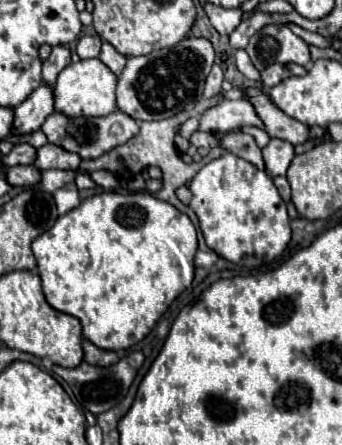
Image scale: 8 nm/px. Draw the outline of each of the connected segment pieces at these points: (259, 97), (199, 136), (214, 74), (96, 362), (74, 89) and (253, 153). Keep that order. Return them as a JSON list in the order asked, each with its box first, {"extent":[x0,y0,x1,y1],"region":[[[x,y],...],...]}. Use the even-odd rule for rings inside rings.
[{"extent":[245,88,311,144],"region":[[[247,88],[245,92],[251,96],[249,102],[255,106],[257,114],[261,114],[261,120],[265,122],[265,132],[271,138],[281,138],[291,144],[305,144],[311,138],[309,126],[289,118],[287,114],[281,114],[281,110],[277,110],[277,106],[269,102],[269,96],[261,94],[255,88]]]},{"extent":[189,132,219,148],"region":[[[193,132],[191,134],[191,138],[189,138],[189,142],[193,144],[193,146],[205,146],[205,148],[215,148],[219,142],[215,140],[215,136],[213,134],[209,134],[209,132]]]},{"extent":[203,66,223,98],"region":[[[213,66],[211,74],[205,80],[205,92],[203,92],[203,96],[205,98],[219,96],[221,94],[221,84],[223,84],[223,70],[219,66]]]},{"extent":[83,340,119,366],"region":[[[83,340],[83,352],[85,352],[85,362],[93,362],[93,366],[113,366],[113,362],[119,362],[117,352],[101,350],[89,340]]]},{"extent":[53,60,117,118],"region":[[[79,60],[75,64],[69,64],[59,76],[53,86],[53,98],[55,98],[55,112],[61,112],[69,118],[97,118],[97,116],[107,116],[117,110],[115,106],[115,84],[117,76],[99,60]]]},{"extent":[231,132,263,168],"region":[[[231,132],[231,152],[241,156],[243,160],[255,164],[257,168],[263,168],[263,158],[261,158],[261,148],[253,142],[249,134],[243,132]]]}]

